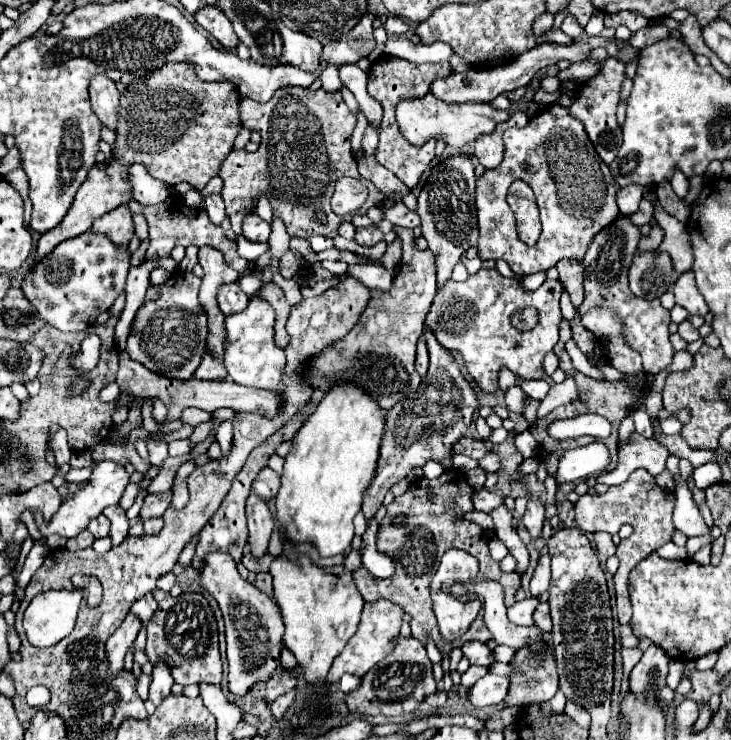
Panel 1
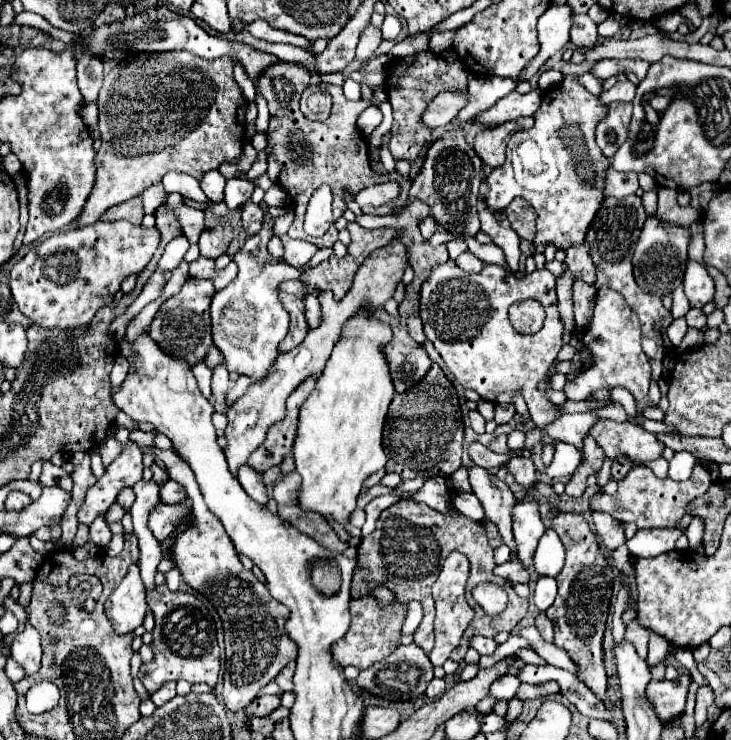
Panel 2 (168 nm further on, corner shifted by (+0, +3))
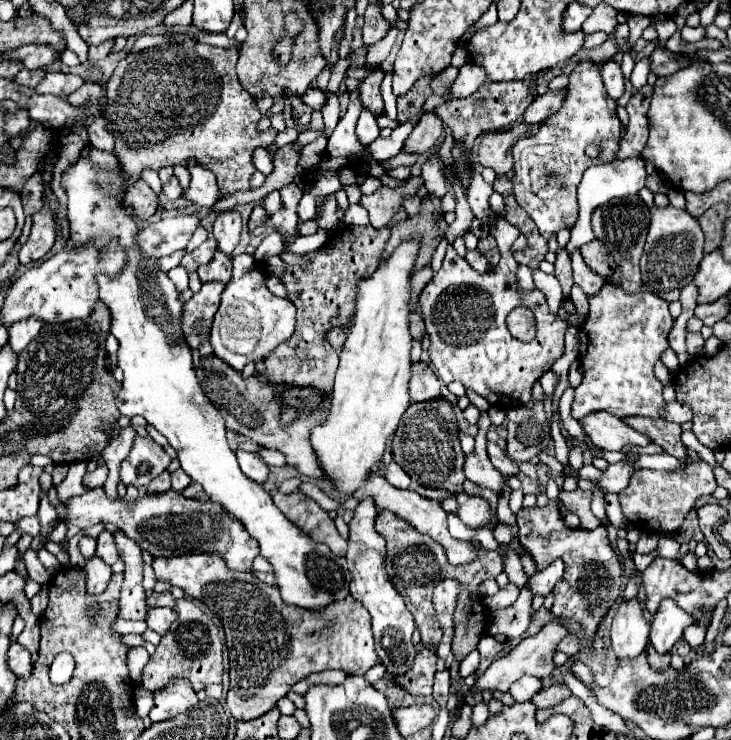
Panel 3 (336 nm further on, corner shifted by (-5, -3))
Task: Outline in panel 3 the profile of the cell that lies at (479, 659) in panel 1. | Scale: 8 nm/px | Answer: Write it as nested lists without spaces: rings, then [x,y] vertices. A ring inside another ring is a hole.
[[[484,635],[478,643],[478,651],[482,657],[488,657],[488,659],[494,659],[502,653],[502,643],[498,643],[492,635]]]

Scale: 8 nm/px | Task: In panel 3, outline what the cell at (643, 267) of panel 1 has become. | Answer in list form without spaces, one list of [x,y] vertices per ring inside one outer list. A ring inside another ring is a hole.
[[[652,209],[652,223],[640,259],[644,289],[662,297],[664,301],[678,301],[682,287],[686,287],[702,261],[704,233],[700,223],[686,209]]]

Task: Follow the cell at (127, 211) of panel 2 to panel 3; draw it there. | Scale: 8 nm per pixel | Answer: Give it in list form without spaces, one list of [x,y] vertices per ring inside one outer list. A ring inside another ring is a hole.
[[[142,179],[128,187],[128,193],[124,195],[124,207],[132,207],[134,215],[142,221],[148,221],[156,213],[156,201],[156,195]]]

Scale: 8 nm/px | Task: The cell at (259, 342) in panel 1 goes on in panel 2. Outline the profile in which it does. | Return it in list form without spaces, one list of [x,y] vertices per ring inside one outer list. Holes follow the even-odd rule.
[[[267,215],[263,229],[249,237],[245,245],[235,253],[233,261],[239,267],[237,277],[225,289],[215,291],[211,301],[213,345],[221,351],[229,371],[247,375],[253,381],[271,373],[275,357],[279,355],[277,345],[283,341],[289,329],[289,313],[283,309],[277,297],[277,285],[285,279],[297,279],[305,271],[269,255],[267,241],[271,239],[271,221],[273,217]]]

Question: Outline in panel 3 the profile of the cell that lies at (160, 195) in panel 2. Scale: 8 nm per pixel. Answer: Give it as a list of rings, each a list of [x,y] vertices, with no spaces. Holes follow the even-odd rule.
[[[172,177],[172,179],[170,179],[170,183],[166,183],[162,191],[164,191],[166,199],[170,199],[170,201],[174,201],[174,199],[178,199],[178,197],[182,195],[182,187],[180,187],[180,183],[178,183],[178,179],[176,179],[176,177]]]

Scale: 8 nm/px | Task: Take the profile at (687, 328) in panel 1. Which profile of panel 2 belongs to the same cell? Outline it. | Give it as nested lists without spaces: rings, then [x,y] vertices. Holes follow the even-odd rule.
[[[689,309],[689,313],[685,315],[685,319],[687,319],[687,325],[689,325],[689,327],[695,327],[695,329],[705,329],[707,315],[705,315],[701,309]]]

